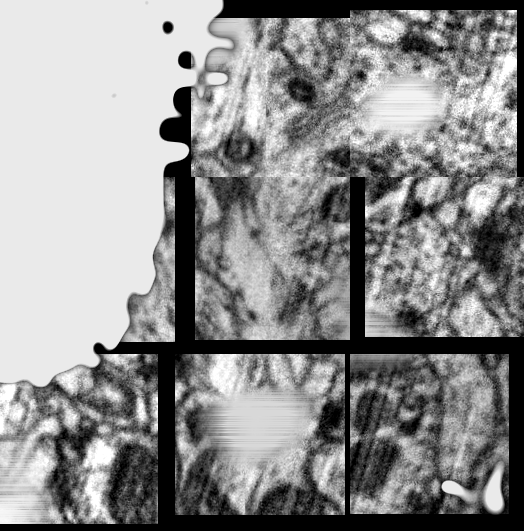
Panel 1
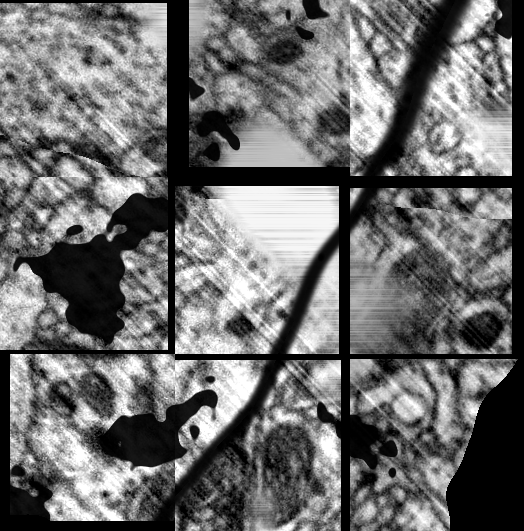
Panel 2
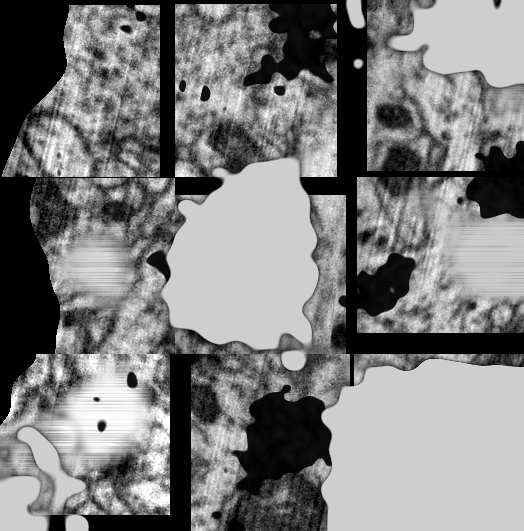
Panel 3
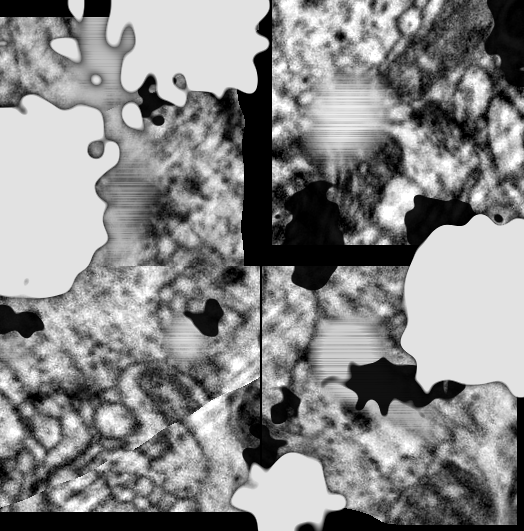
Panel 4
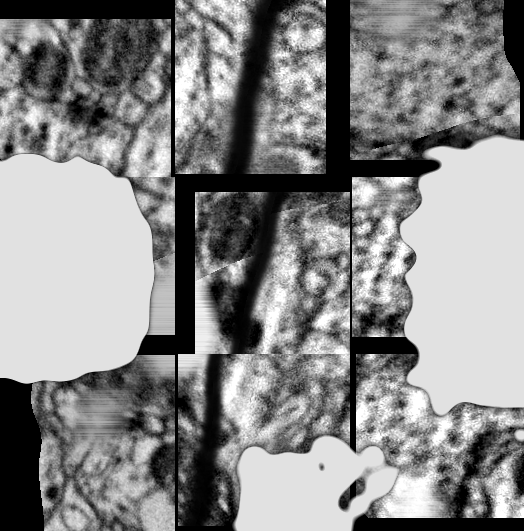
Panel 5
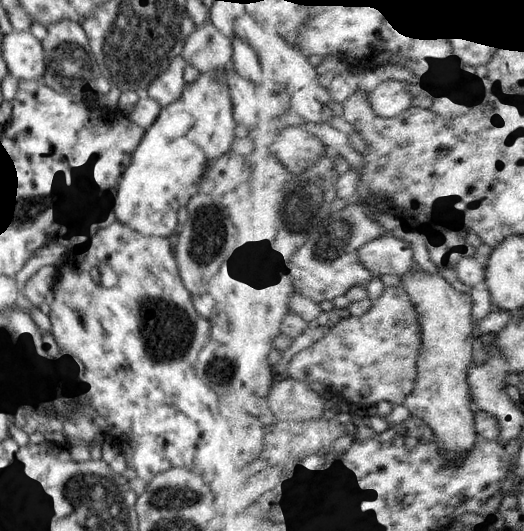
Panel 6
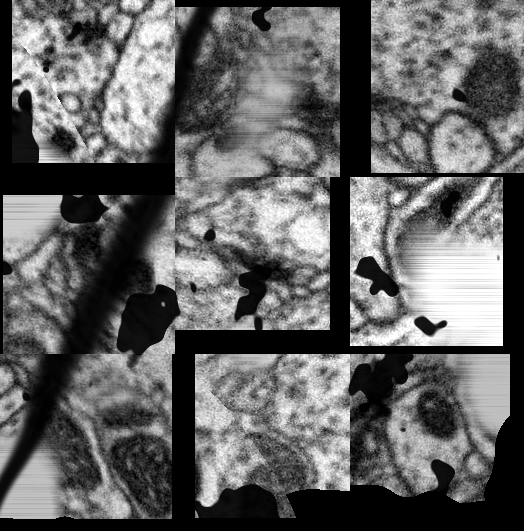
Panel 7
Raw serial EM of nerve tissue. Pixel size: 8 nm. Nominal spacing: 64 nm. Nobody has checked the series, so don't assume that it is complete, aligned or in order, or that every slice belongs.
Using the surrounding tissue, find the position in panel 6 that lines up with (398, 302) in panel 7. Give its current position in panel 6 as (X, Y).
(471, 426)

